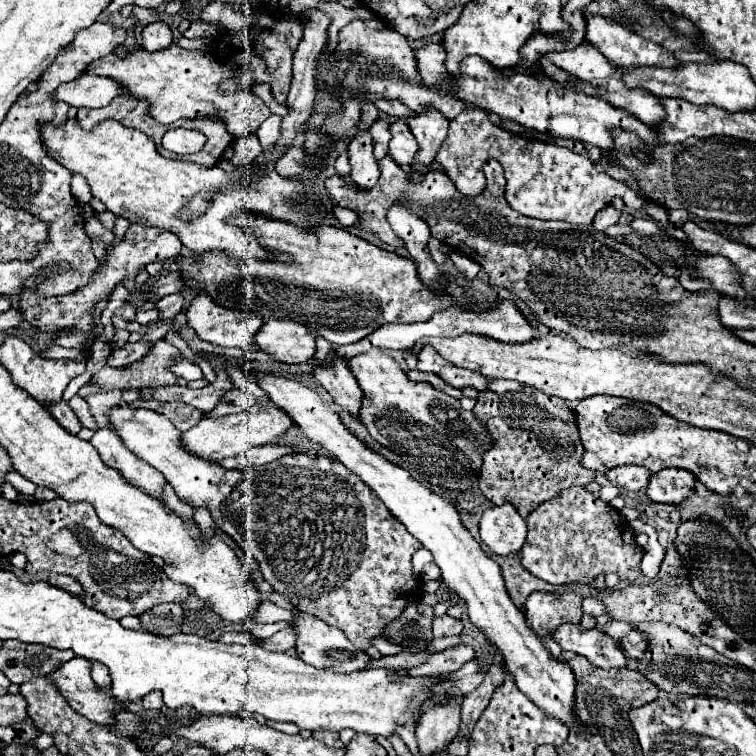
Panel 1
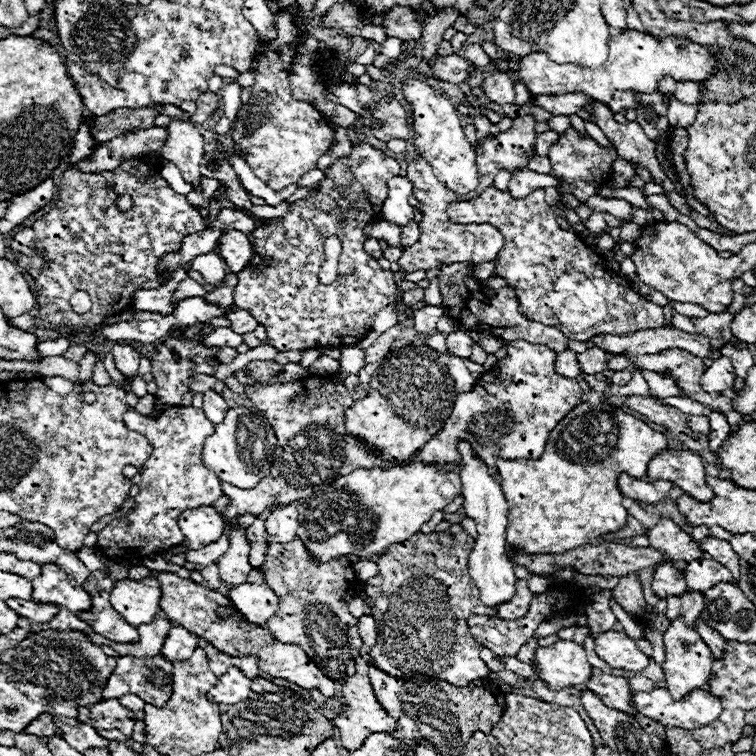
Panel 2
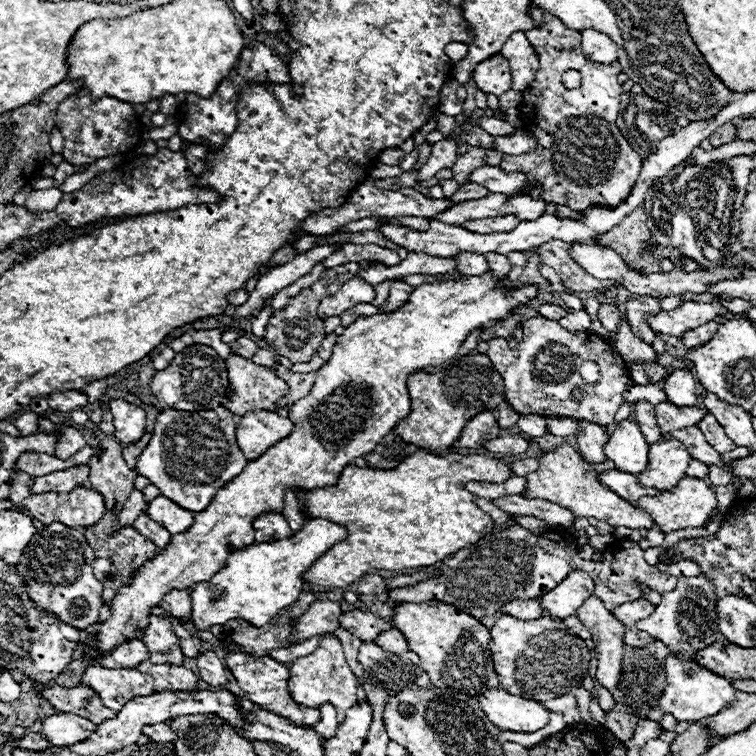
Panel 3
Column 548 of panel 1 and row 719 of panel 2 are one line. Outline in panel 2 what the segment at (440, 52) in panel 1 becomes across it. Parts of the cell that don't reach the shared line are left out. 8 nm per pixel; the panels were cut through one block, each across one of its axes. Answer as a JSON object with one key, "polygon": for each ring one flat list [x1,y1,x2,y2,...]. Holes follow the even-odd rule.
{"polygon":[[110,698,110,700,98,702,96,706,78,710,78,720,84,724,90,724,96,730,98,728,104,728,104,730,118,728,122,734,130,736,134,730,136,716,132,714,132,710,124,708,118,698]]}

